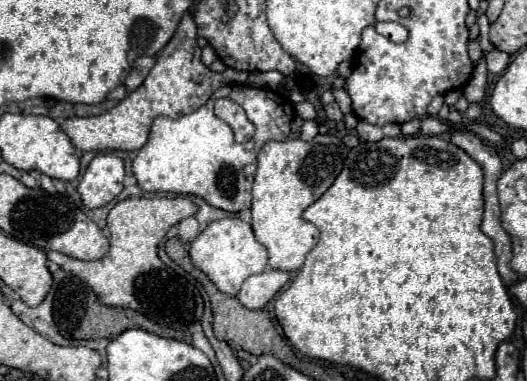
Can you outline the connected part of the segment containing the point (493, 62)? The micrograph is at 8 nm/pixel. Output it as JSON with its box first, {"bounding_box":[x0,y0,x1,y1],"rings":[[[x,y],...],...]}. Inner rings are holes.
{"bounding_box":[482,49,510,75],"rings":[[[492,49],[492,51],[484,53],[482,57],[486,59],[486,67],[488,67],[488,71],[494,73],[494,75],[502,73],[502,71],[506,69],[508,61],[510,61],[510,55],[504,53],[504,51],[498,51],[498,49]]]}

